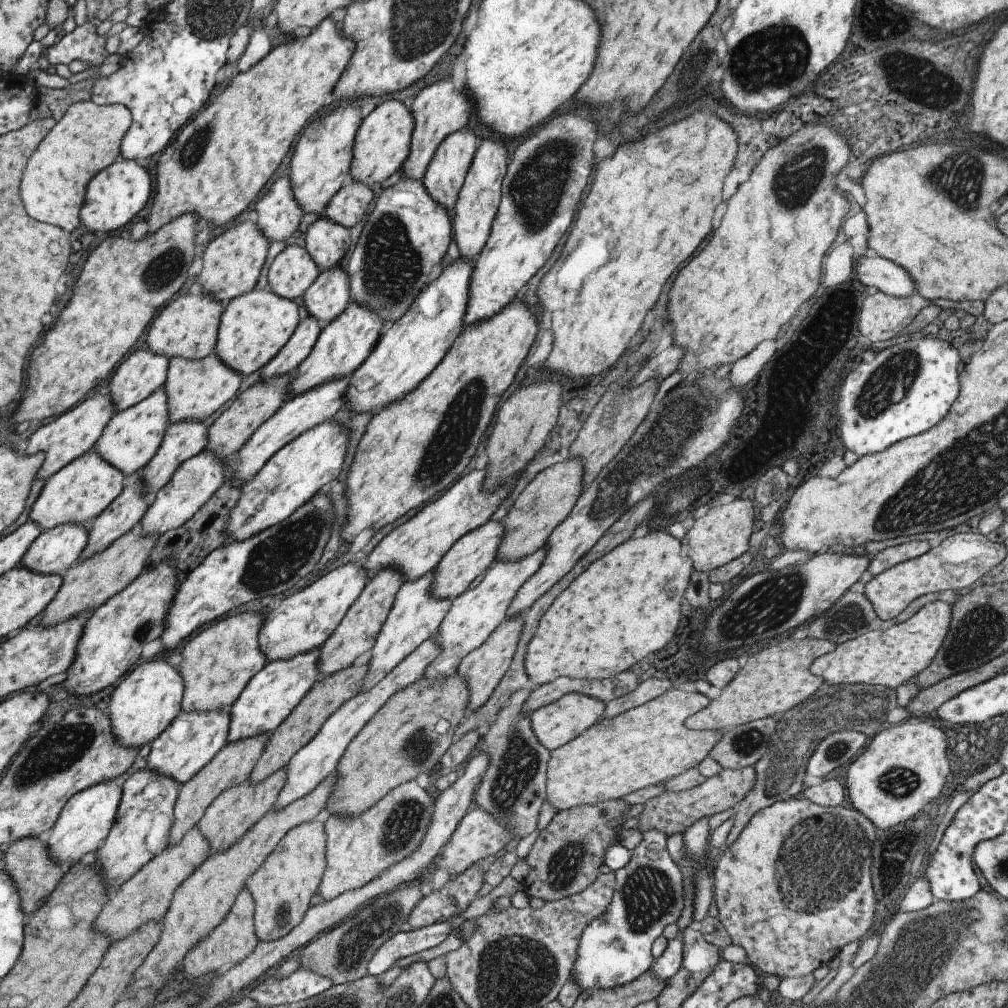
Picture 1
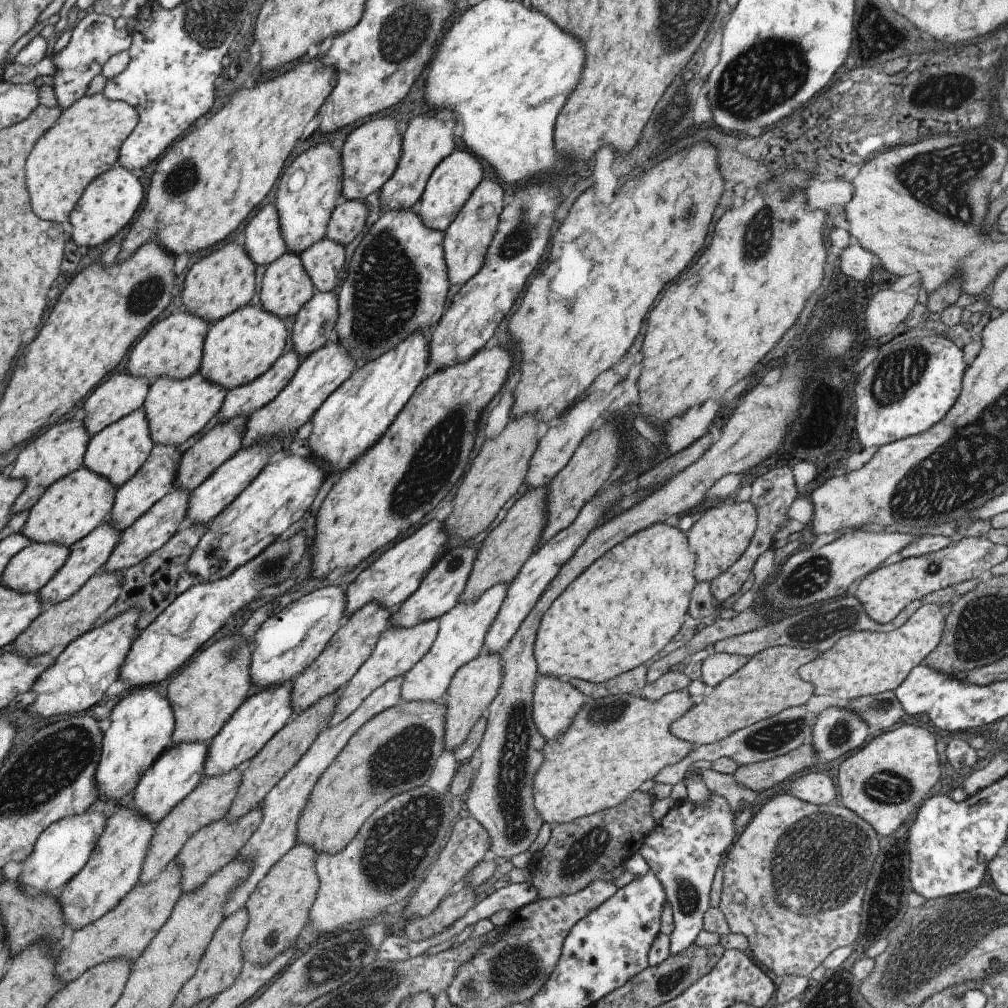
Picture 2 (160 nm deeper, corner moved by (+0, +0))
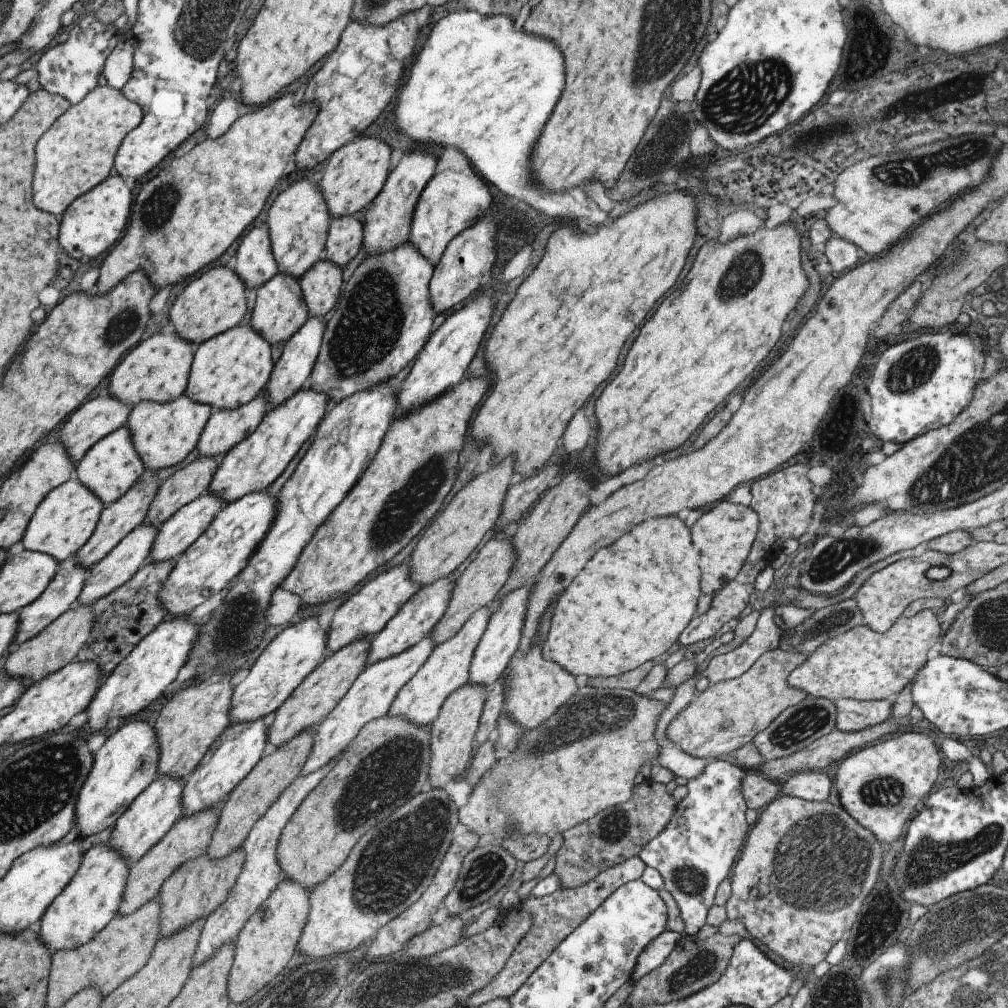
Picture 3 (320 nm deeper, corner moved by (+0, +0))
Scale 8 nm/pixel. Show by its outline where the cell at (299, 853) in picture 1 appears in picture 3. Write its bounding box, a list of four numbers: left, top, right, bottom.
[226,879,310,1004]

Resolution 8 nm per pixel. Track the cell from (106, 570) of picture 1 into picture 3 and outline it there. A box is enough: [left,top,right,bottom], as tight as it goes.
[3,604,92,691]

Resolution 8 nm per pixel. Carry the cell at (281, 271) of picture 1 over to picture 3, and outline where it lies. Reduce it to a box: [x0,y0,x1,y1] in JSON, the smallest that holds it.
[249,273,307,345]

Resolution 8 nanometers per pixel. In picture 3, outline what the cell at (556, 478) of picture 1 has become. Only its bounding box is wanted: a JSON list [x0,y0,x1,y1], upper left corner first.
[430,534,514,646]

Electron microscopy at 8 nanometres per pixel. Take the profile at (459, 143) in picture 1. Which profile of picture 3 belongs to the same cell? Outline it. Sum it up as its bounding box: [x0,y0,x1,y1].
[408,166,491,268]

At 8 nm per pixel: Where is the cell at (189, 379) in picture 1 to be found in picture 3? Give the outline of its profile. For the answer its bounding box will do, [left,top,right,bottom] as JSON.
[123,394,212,473]

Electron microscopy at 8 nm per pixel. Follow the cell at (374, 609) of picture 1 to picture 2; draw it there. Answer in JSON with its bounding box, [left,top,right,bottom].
[291,602,391,716]

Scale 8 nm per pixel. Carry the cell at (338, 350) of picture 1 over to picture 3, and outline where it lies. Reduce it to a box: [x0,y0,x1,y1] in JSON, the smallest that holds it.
[208,389,328,506]

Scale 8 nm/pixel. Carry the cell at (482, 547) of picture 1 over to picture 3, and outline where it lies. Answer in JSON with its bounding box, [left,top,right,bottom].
[366,577,452,666]

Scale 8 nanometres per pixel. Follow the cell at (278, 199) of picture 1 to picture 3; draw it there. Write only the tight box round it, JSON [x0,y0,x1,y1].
[230,226,277,289]

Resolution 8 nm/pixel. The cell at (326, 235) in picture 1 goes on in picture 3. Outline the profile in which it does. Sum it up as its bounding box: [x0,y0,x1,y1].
[298,260,343,318]

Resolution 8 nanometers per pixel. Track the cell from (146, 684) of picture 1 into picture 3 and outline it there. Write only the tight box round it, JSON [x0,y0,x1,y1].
[74,721,158,839]

